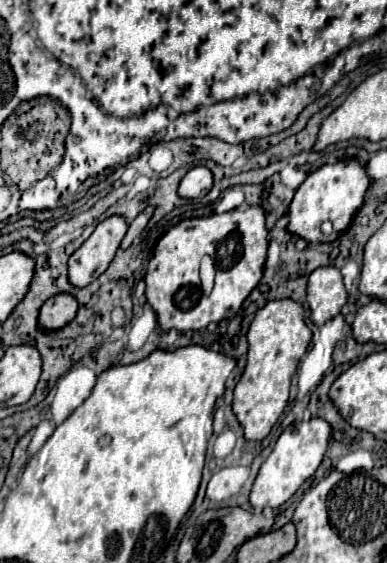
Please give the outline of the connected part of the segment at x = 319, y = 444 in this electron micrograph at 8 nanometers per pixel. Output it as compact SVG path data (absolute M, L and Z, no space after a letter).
M310 419L310 421L300 421L292 423L276 441L270 457L262 463L258 477L252 485L250 491L250 505L254 509L264 509L264 507L280 507L284 501L288 501L298 487L314 475L318 465L322 463L322 457L326 453L330 441L330 425L324 419Z

